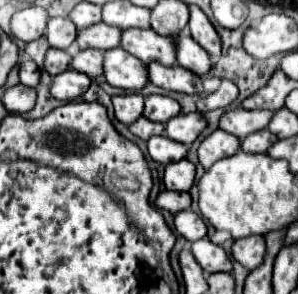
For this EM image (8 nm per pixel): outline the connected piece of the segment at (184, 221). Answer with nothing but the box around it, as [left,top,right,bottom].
[175,210,207,242]

